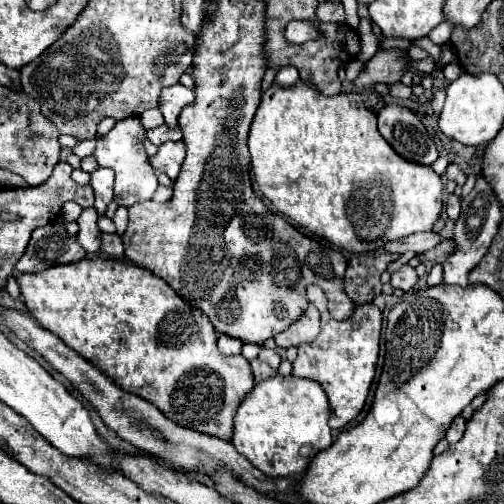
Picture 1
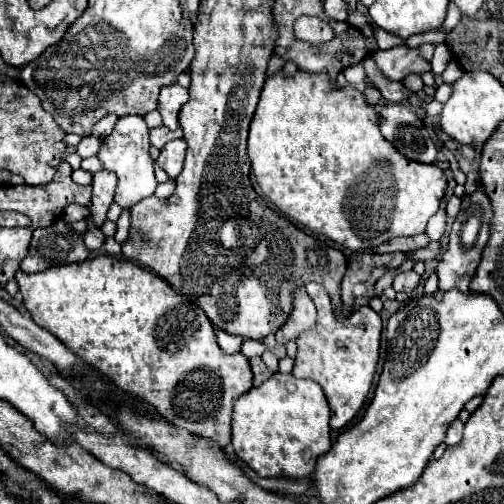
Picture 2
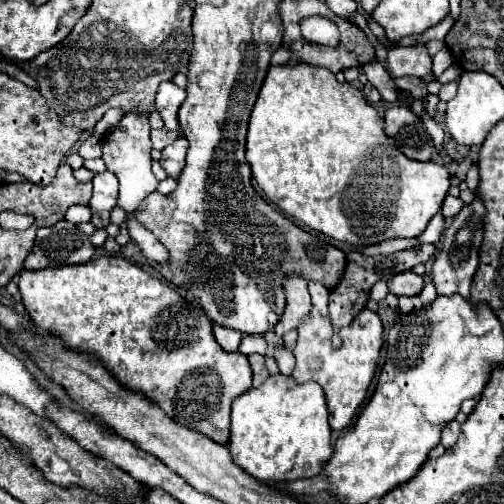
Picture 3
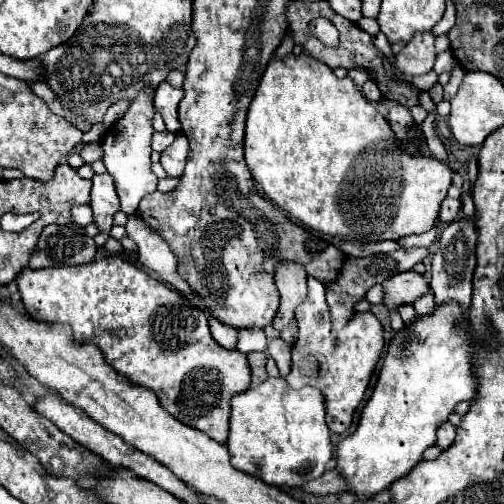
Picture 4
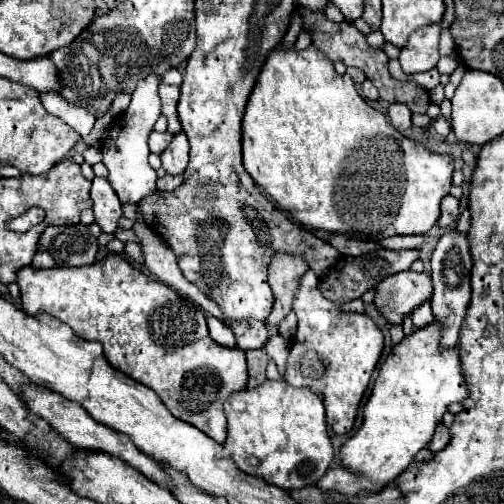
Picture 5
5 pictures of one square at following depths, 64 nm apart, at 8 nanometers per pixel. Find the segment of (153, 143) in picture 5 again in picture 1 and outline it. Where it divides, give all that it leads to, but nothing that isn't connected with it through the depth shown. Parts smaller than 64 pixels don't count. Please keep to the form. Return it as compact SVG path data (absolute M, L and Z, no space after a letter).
M162 124L162 126L158 126L158 128L148 130L146 136L148 136L148 140L150 140L154 146L160 146L160 144L164 144L164 142L168 142L168 140L182 140L182 130L180 130L180 128L170 130L166 124Z

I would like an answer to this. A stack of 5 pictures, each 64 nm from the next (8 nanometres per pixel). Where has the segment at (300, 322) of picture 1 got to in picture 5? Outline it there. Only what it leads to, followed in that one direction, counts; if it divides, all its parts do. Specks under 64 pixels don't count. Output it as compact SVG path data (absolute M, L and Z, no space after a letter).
M276 252L268 266L268 284L274 292L274 306L268 324L278 324L290 310L294 292L298 288L298 278L308 270L308 264L300 256L292 256L286 252Z

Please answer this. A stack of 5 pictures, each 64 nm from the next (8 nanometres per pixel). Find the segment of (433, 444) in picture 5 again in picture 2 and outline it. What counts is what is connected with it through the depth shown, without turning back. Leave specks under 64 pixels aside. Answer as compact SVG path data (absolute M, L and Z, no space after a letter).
M456 418L456 420L448 426L448 430L446 430L444 444L446 444L446 446L454 446L454 444L458 444L458 442L462 440L462 428L464 428L462 420L460 420L460 418Z

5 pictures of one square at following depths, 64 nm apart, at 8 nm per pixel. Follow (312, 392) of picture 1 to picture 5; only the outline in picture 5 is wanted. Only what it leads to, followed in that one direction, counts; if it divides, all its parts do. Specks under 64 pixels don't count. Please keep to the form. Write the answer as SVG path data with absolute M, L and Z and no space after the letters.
M266 380L254 390L240 390L224 402L228 438L224 454L250 474L284 490L316 484L328 470L334 448L326 432L322 398L308 388L294 388L284 380Z

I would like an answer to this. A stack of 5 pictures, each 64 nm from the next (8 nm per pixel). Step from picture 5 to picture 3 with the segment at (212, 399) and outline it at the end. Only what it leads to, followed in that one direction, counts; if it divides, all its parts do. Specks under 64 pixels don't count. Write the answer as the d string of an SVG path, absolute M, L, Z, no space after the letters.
M102 256L102 258L94 258L86 264L76 264L76 266L60 266L60 268L44 268L44 270L22 270L18 274L18 288L22 294L22 302L26 306L26 312L30 316L30 320L38 326L38 330L48 330L52 334L60 334L60 338L64 340L64 344L72 350L84 352L84 354L92 354L98 356L102 360L102 364L118 378L122 380L122 384L126 388L132 390L142 390L146 396L150 396L172 420L176 420L178 424L184 424L192 430L198 430L202 434L206 434L208 438L212 438L218 444L228 444L228 436L230 436L230 404L236 396L240 396L242 392L252 388L252 370L248 364L248 358L240 352L224 352L214 334L212 334L212 322L208 320L208 316L204 314L204 310L200 306L190 306L176 290L172 290L168 284L164 284L162 280L150 276L146 270L142 270L140 266L132 264L130 260L122 258L122 256Z

